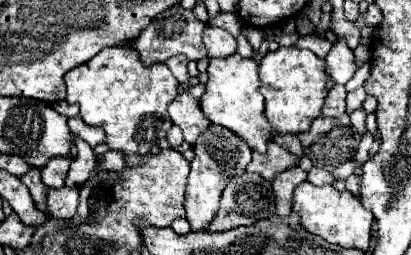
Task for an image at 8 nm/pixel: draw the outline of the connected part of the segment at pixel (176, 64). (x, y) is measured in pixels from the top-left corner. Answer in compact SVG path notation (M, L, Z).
M176 55L176 57L170 57L168 61L166 61L166 65L170 67L170 71L174 73L174 77L178 79L178 83L188 83L188 79L190 79L190 75L188 75L188 69L186 69L186 65L188 65L188 59L184 57L184 55Z

